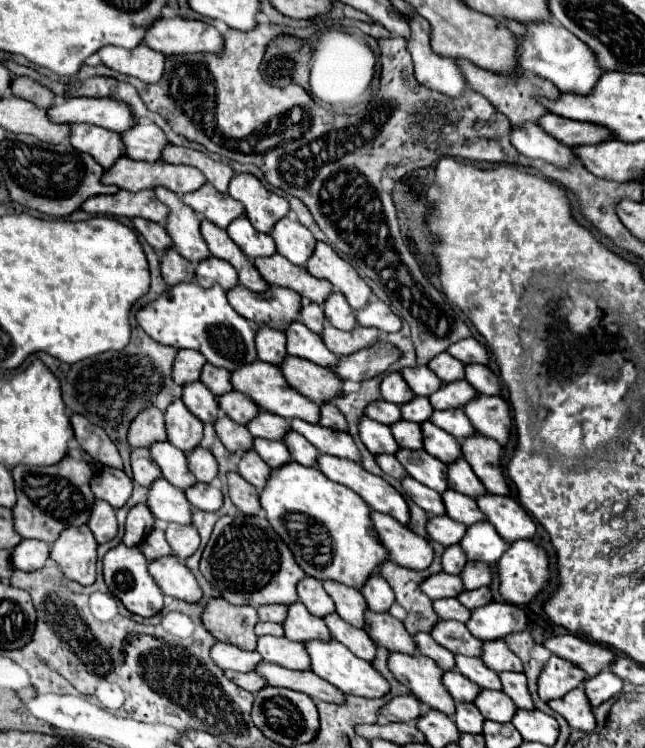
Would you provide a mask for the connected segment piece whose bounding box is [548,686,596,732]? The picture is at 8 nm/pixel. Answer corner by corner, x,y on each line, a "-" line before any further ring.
582,686
570,690
566,696
558,698
558,700
550,700
548,706
554,712
558,712
560,716
564,716
566,722
570,724
570,728
574,728
574,730
592,732
594,726
596,726
594,714
592,714
592,706
586,700
586,694
584,694

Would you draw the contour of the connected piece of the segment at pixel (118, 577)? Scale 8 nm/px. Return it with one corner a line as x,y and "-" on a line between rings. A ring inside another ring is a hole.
118,544
114,548
110,548
104,556
104,582
108,586
108,590
122,600
122,604
132,612
132,614
138,614
142,618
148,618
148,616
154,616
162,610
164,606
164,594
162,590
158,588
158,584
154,582
154,578
148,574
148,560
142,556
140,548
134,546
124,546
124,544

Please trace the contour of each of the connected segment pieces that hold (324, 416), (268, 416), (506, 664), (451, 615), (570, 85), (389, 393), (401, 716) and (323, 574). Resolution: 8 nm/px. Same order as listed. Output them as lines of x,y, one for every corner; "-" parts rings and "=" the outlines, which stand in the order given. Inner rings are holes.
332,402
320,404
320,420
318,420
318,424
326,426
326,428
334,428
334,430
344,430
346,432
346,420
344,420
340,410
=
258,412
258,416
252,418
246,424
246,428
256,438
282,440
284,432
290,430
290,424
288,424
288,420
282,420
282,416
274,416
272,412
=
484,640
482,642
482,662
494,672
522,672
522,662
510,652
504,640
=
442,598
442,600
434,600
434,610
442,620
458,620
458,622
466,622
470,618
470,610
462,608
462,604
458,604
458,600
454,598
=
552,22
528,24
526,34
522,36
518,34
518,44
520,44
518,50
520,66
550,80
556,88
560,88
560,92
574,92
580,96
588,96
594,90
600,76
604,74
594,50
560,24
=
400,372
386,374
380,382
380,396
384,400
390,400
394,404
406,404
406,400
412,400
414,394
410,392
408,384
402,380
=
406,694
406,696
396,696
388,704
384,704
378,716
390,722
406,722
406,720
416,720
420,712
422,712
420,702
412,694
=
286,462
272,470
266,486
260,492
260,504
274,532
292,550
300,568
318,580
338,580
352,588
362,588
366,578
378,572
382,560
388,558
386,548
382,548
370,522
370,506
350,488
328,480
316,466
302,466
298,462

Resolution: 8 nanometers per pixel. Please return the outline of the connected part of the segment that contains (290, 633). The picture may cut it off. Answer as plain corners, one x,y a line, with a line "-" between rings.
302,602
288,604
288,616
284,620
284,634
286,638
294,642
306,642
306,640
328,640
330,632
322,618
312,616

